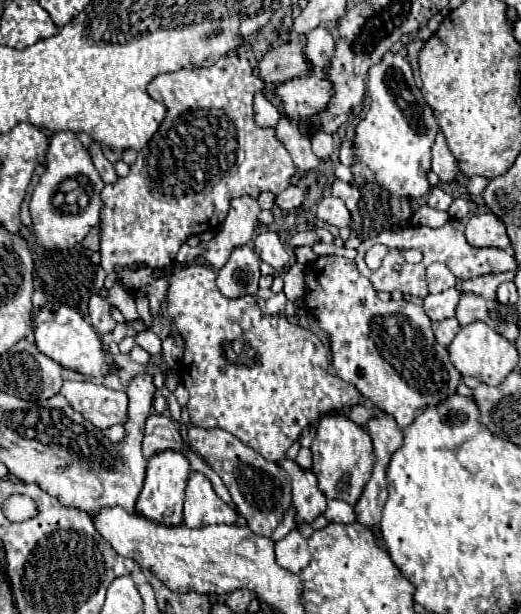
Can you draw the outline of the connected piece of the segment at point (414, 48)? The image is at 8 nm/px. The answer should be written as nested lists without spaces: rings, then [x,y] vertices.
[[[412,40],[410,41],[407,46],[407,60],[411,64],[411,68],[413,70],[413,76],[416,83],[416,86],[421,89],[423,86],[420,69],[419,69],[419,62],[418,62],[418,54],[424,45],[424,41],[421,40]]]

